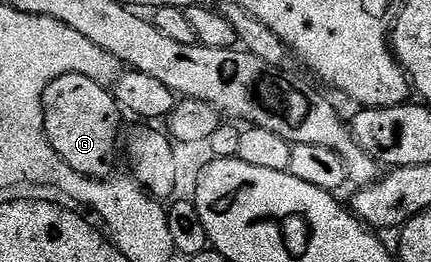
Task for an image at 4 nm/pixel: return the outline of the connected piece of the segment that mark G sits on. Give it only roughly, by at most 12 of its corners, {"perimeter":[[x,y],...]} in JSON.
{"perimeter":[[64,75],[43,93],[51,149],[92,179],[118,154],[108,86]]}

